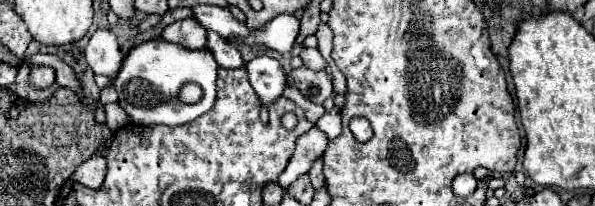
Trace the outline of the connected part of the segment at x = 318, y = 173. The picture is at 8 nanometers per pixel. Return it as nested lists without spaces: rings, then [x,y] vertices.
[[[316,159],[316,163],[312,165],[312,169],[308,171],[308,175],[312,177],[312,185],[314,189],[320,189],[324,185],[324,173],[322,173],[322,159]]]

